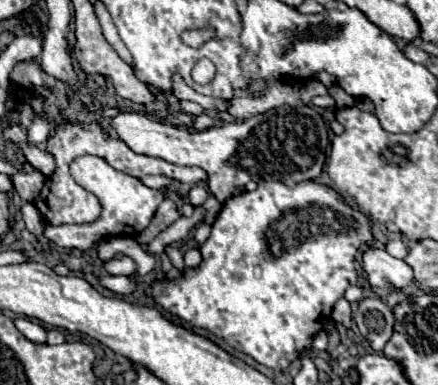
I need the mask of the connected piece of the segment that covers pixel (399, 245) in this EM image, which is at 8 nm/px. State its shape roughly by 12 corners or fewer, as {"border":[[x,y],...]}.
{"border":[[402,239],[386,243],[386,251],[392,257],[404,259],[408,249]]}

